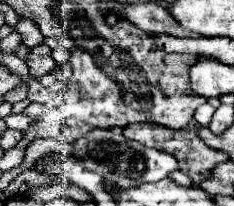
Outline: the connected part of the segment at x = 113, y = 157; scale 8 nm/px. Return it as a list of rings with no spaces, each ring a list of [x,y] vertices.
[[[98,129],[88,133],[88,137],[82,137],[80,141],[74,141],[74,153],[72,153],[88,171],[94,171],[102,175],[108,183],[114,183],[122,189],[138,187],[142,183],[154,183],[164,179],[168,173],[178,169],[178,161],[158,149],[146,147],[142,143],[136,143],[132,139],[126,139],[122,133],[116,135],[110,129]]]

